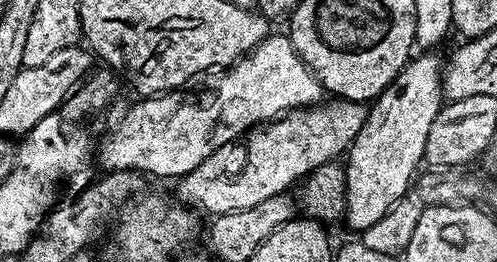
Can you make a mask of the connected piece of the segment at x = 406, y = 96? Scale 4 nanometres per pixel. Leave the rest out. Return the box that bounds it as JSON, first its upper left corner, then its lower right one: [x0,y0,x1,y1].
[344,54,443,234]

